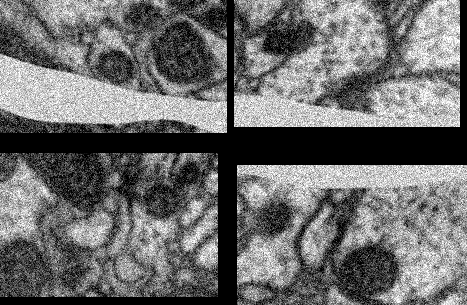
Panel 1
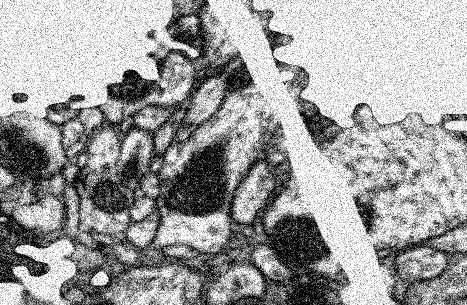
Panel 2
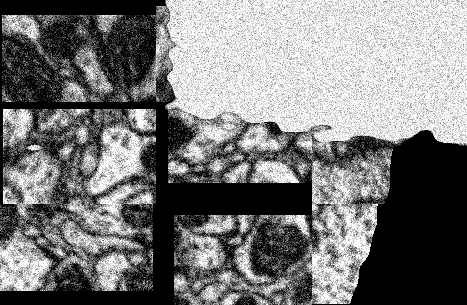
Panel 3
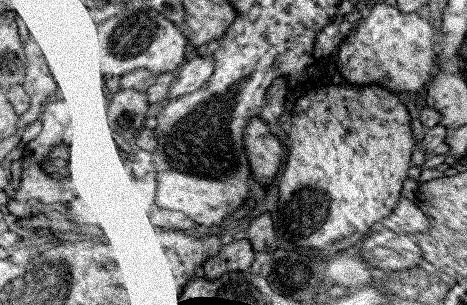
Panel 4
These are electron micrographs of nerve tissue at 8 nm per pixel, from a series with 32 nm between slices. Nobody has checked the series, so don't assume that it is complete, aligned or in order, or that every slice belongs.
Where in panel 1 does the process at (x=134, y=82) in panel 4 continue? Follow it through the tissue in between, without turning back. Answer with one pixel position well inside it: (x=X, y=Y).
(x=221, y=95)

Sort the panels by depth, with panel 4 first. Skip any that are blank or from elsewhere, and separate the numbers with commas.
4, 2, 3, 1

